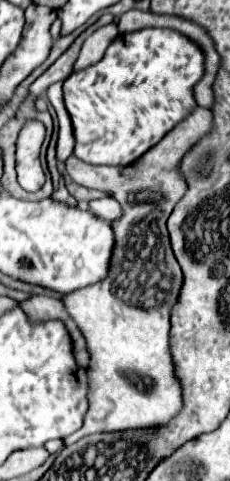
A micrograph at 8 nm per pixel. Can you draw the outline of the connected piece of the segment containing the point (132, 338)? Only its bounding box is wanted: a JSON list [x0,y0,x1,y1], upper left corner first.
[60,107,210,445]

